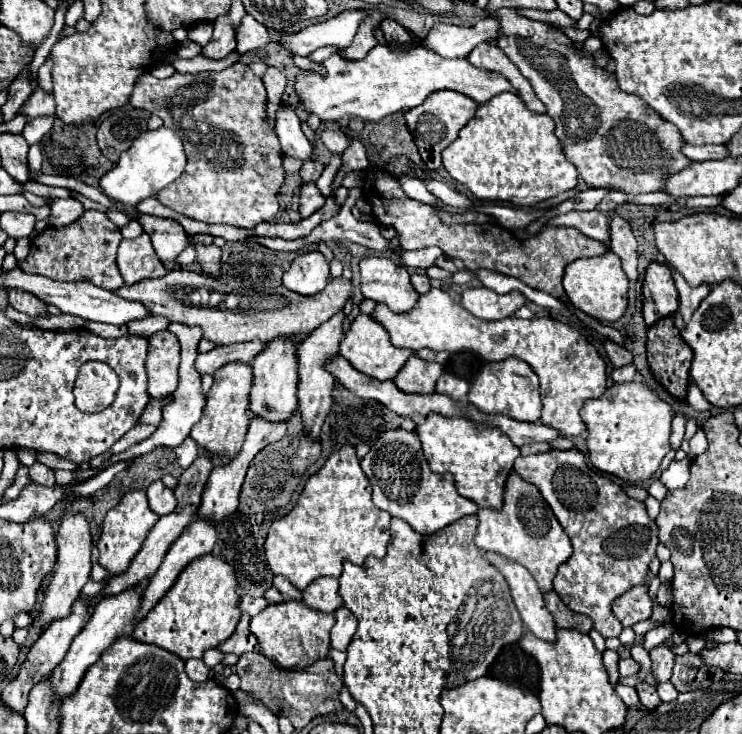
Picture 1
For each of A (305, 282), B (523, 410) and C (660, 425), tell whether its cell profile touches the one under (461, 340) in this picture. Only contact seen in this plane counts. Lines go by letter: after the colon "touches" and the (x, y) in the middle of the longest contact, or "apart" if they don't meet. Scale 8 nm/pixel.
A: apart
B: touches (532, 370)
C: touches (582, 407)

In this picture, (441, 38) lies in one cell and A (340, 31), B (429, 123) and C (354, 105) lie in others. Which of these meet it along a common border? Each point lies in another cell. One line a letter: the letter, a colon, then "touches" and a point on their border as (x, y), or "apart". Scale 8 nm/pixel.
A: apart
B: apart
C: touches (441, 54)

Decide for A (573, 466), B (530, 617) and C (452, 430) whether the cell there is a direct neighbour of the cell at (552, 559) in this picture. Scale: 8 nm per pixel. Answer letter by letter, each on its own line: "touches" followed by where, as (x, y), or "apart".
A: touches (555, 517)
B: touches (518, 564)
C: touches (503, 496)

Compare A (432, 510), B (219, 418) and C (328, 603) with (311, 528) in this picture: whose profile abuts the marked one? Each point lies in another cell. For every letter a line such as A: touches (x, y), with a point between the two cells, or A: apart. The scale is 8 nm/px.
A: touches (371, 492)
B: apart
C: touches (317, 578)

